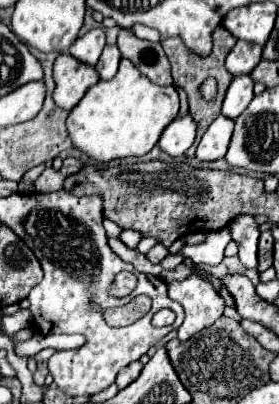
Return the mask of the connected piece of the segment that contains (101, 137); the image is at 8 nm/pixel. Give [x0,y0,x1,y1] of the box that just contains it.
[67,60,179,162]

